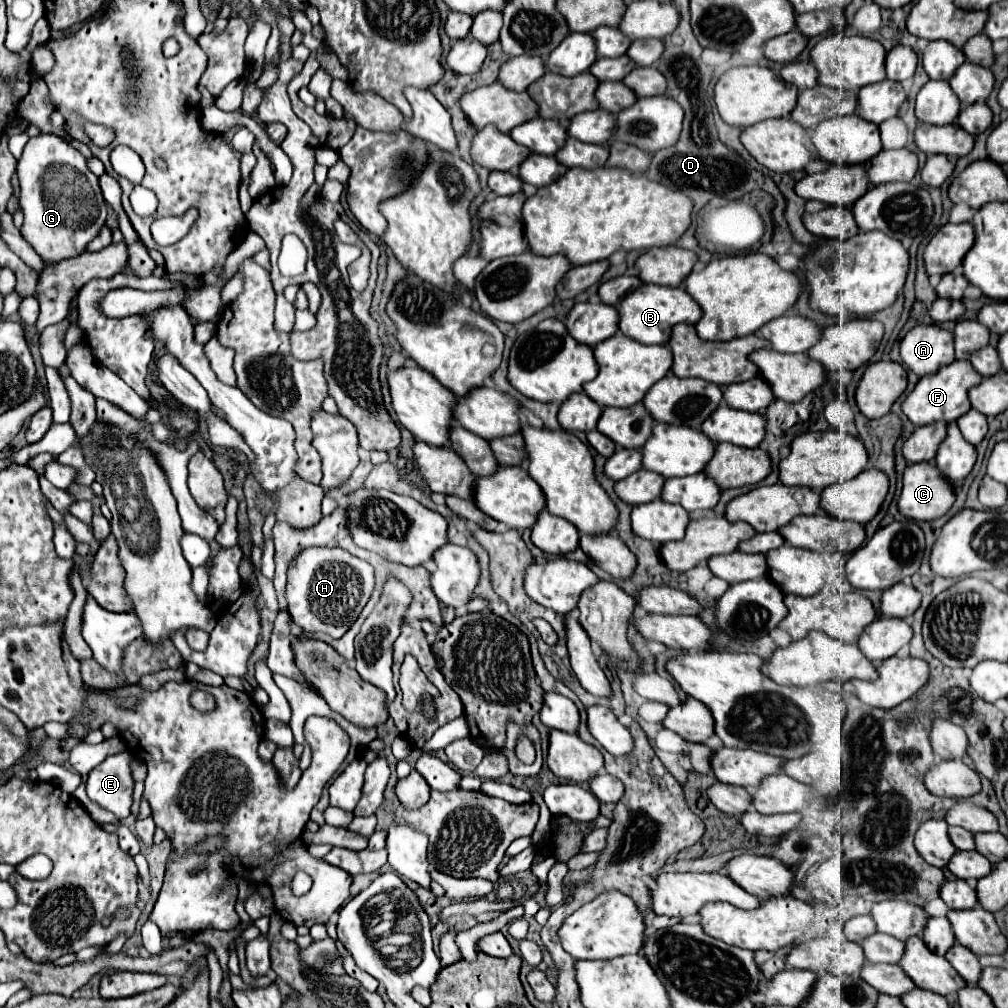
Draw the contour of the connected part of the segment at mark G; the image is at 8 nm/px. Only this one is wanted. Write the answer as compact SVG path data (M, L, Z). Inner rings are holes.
M41 133L41 135L29 139L29 143L25 145L23 155L19 159L19 165L17 165L17 173L19 173L19 183L21 183L19 205L21 205L21 211L25 213L25 223L21 227L23 239L39 253L39 257L47 265L55 265L59 261L81 255L87 249L87 245L99 235L101 227L107 221L107 203L101 195L97 175L91 173L91 169L87 167L87 159L75 147L71 147L69 141L65 141L57 135L43 135ZM49 183L57 185L57 197L43 195L43 191L47 189Z

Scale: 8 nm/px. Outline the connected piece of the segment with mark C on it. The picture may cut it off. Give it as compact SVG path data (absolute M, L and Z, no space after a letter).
M915 463L905 469L899 509L915 521L931 521L945 515L955 503L951 483L933 463Z

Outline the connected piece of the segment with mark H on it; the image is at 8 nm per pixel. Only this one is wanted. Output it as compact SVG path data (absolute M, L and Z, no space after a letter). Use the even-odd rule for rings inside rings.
M341 547L303 549L287 569L289 615L295 625L307 633L327 633L333 639L343 637L359 617L373 591L373 567Z

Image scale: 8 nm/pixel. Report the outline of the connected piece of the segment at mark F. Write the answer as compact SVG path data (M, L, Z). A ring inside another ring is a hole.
M953 361L949 365L941 365L937 369L937 373L931 373L927 377L919 379L915 389L907 395L901 409L915 427L923 427L923 425L929 425L935 421L947 421L947 423L955 421L971 409L967 393L971 387L979 385L981 379L983 377L973 369L971 361Z

